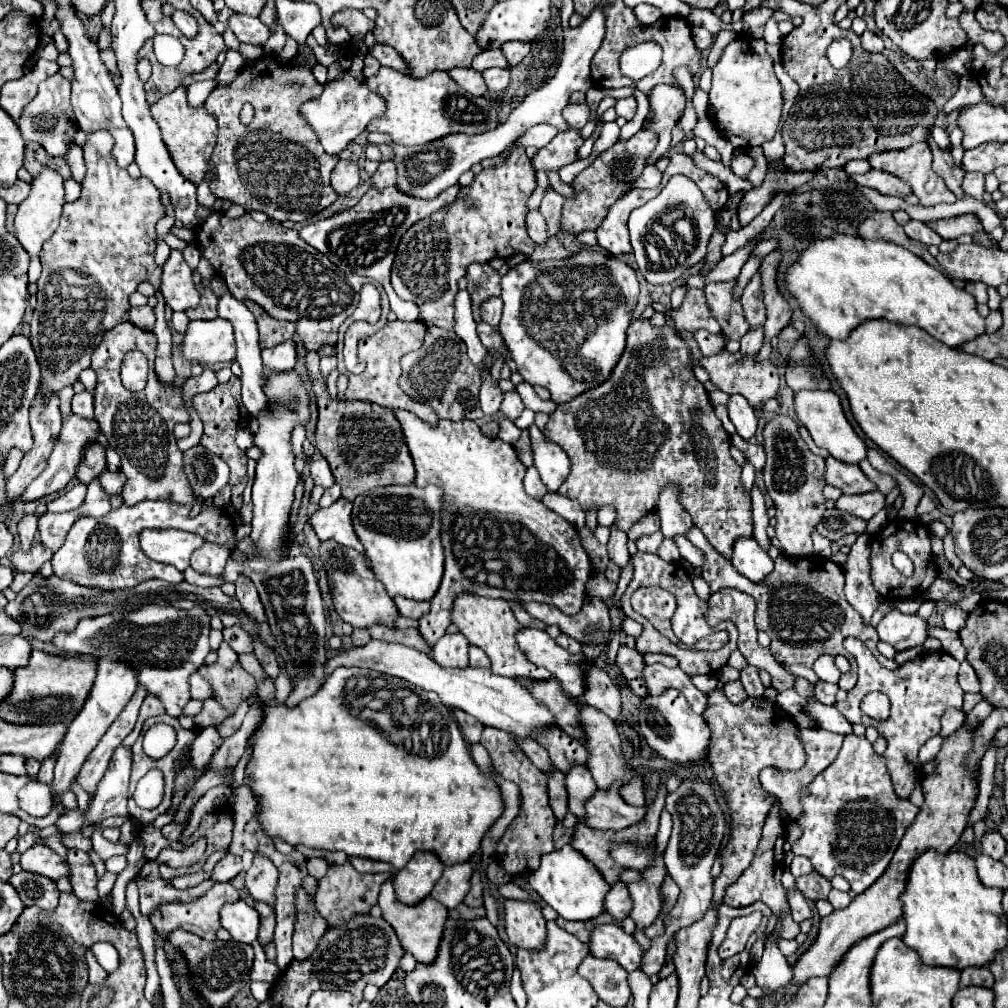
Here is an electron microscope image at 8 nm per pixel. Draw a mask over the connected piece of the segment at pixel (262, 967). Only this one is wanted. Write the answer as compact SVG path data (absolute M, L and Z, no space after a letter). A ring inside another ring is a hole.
M255 940L253 944L253 950L255 950L255 960L253 960L253 968L251 968L251 980L263 980L263 982L275 982L277 976L279 976L279 968L275 962L267 960L261 944Z

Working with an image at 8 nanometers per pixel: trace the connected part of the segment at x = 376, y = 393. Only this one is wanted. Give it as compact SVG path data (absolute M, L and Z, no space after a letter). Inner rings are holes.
M393 320L383 330L373 334L371 338L365 338L359 346L359 354L367 362L367 368L363 374L359 374L359 376L349 374L349 372L345 372L345 366L339 362L339 372L349 376L349 388L345 392L345 398L347 400L369 400L369 402L375 402L379 406L393 408L393 410L407 410L407 412L413 412L415 416L419 416L423 422L429 422L431 426L435 426L435 422L439 422L439 416L433 412L433 408L411 400L397 384L397 380L401 376L401 366L399 366L401 356L421 348L425 332L427 332L427 328L419 320L415 320L415 322Z

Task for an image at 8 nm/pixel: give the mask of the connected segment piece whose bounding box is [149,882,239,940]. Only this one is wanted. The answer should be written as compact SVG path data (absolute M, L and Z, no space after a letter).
M215 884L209 892L205 892L201 898L197 900L191 900L191 902L171 902L171 904L163 904L163 908L157 908L157 912L149 914L149 920L151 924L157 928L157 932L167 938L167 934L175 928L183 928L191 934L197 934L205 940L215 940L215 932L219 930L219 910L223 904L227 902L235 902L239 900L239 892L229 884Z

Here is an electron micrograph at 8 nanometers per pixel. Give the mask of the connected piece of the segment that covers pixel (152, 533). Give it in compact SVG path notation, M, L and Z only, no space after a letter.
M145 530L141 534L141 548L143 552L157 560L175 566L177 570L185 572L189 568L191 554L201 548L205 540L199 534L185 532L185 530Z

